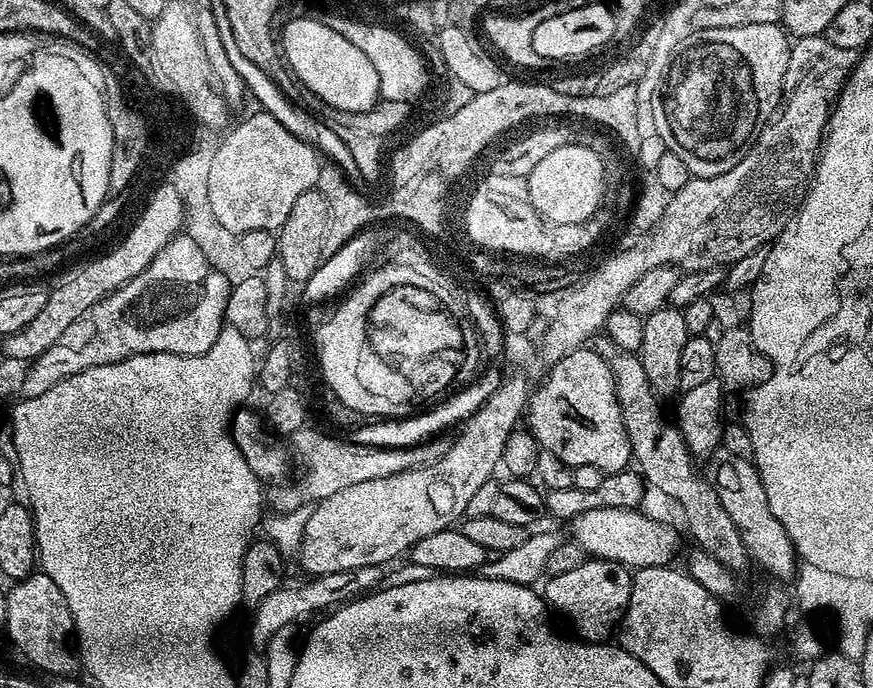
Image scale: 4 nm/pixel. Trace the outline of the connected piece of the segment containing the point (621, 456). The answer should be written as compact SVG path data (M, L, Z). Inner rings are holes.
M585 346L575 348L572 352L565 352L561 360L556 361L547 369L548 377L540 389L531 393L526 409L527 427L540 444L543 451L558 454L562 462L578 466L598 466L605 474L623 472L629 467L633 459L632 443L628 441L626 426L622 418L620 403L616 397L614 374L610 370L607 360L599 352Z

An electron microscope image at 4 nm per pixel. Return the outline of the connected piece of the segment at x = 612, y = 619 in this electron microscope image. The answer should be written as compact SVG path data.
M586 558L582 566L574 566L567 574L548 576L543 581L542 595L553 613L561 612L576 623L575 635L589 642L604 642L613 635L613 626L619 625L630 602L632 572L617 560Z

